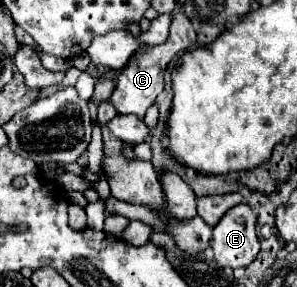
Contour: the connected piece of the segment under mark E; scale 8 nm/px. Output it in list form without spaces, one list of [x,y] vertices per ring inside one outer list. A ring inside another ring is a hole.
[[[247,204],[231,208],[213,228],[211,250],[221,267],[249,266],[259,252],[257,216]]]

